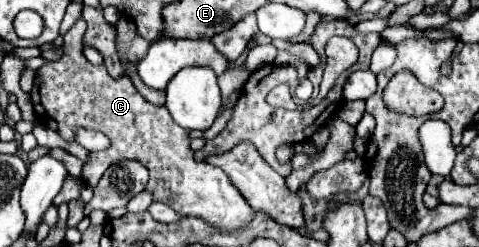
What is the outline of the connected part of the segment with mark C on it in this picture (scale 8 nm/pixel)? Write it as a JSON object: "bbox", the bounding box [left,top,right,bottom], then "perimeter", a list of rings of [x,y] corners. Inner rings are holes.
{"bbox":[31,45,253,231],"perimeter":[[[65,45],[59,61],[49,61],[35,71],[31,97],[35,101],[37,121],[57,131],[65,141],[75,141],[75,133],[81,127],[101,131],[111,139],[109,149],[89,153],[83,163],[81,181],[85,185],[95,187],[105,169],[117,159],[137,159],[151,173],[145,191],[153,195],[153,201],[165,203],[187,217],[203,217],[221,231],[235,231],[253,217],[253,209],[229,177],[221,169],[195,159],[189,131],[171,119],[165,105],[149,103],[127,75],[113,79],[105,67],[95,67],[87,59],[81,59],[79,45]]]}

